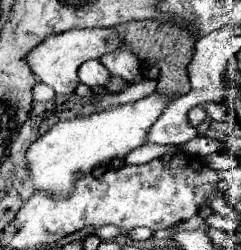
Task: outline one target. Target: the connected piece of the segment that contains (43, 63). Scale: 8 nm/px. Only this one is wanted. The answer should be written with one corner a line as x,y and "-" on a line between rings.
94,28
94,30
68,30
62,34
52,34
48,38
44,38
38,46
34,46
28,52
28,66
32,70
32,74
36,76
36,80
48,84
54,88
56,94
72,94
74,88
78,86
78,68
82,62
92,60
92,58
100,58
102,54
108,54
116,48
122,46
122,40
118,38
116,30
112,28

